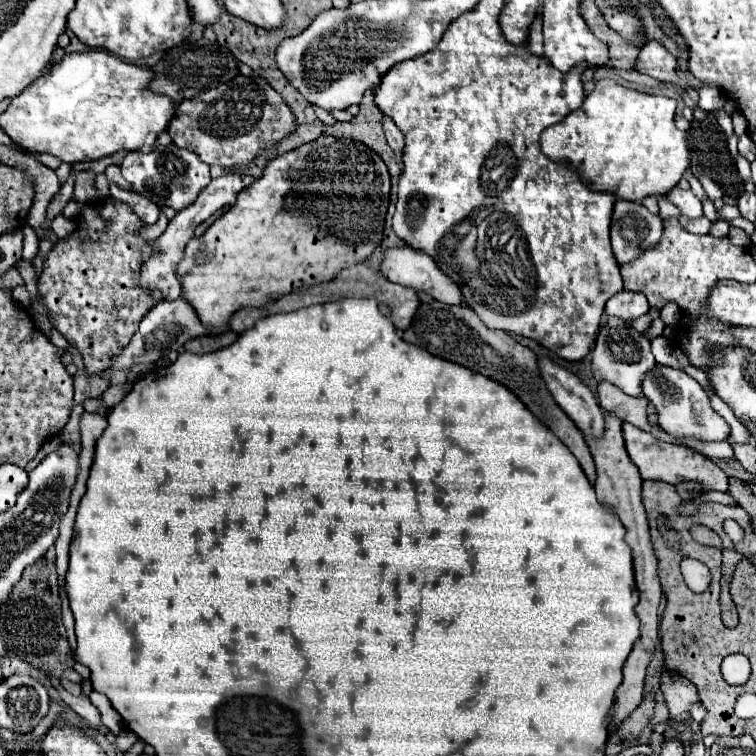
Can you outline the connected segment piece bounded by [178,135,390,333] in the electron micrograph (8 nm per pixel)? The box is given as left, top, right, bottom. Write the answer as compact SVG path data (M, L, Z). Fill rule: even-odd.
M324 135L288 153L276 155L268 161L262 177L240 191L230 211L216 219L202 237L188 241L184 259L178 265L182 297L196 309L206 329L218 333L228 325L232 311L262 307L298 287L326 283L338 271L368 259L380 245L388 199L388 167L382 157L364 143Z

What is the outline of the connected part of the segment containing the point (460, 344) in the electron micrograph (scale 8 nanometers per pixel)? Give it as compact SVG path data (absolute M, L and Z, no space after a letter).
M432 301L432 303L422 303L412 319L412 325L404 331L402 335L404 341L408 343L414 343L422 349L426 349L428 353L440 357L440 359L446 359L446 361L452 361L452 363L458 363L462 367L468 367L484 377L490 377L492 381L508 387L530 411L532 415L542 423L546 425L552 433L556 431L554 427L556 425L562 425L562 427L568 427L566 431L570 429L576 429L576 431L570 431L570 435L566 435L566 441L562 441L570 453L578 459L582 471L590 471L590 467L594 469L594 477L590 479L596 481L596 467L594 467L594 459L590 455L590 449L588 449L588 443L584 439L584 435L580 433L580 429L576 427L576 423L558 407L558 403L554 401L554 397L550 395L550 391L546 389L546 383L544 379L540 377L540 367L536 363L536 355L528 349L528 347L522 347L520 343L516 343L508 333L504 331L494 331L494 329L488 329L478 317L476 313L472 313L472 309L464 307L464 305L444 305L440 301Z

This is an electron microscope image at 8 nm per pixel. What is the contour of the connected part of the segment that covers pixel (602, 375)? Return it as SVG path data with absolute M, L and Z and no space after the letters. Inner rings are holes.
M606 317L606 321L602 323L600 333L596 337L594 351L592 351L594 379L598 383L608 381L632 397L642 397L644 393L640 389L640 379L654 365L656 365L656 361L650 351L650 341L640 331L636 331L630 325L630 321L624 321L620 317Z

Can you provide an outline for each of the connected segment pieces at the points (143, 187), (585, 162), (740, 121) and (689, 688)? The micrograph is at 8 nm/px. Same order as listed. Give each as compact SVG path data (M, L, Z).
M174 143L170 145L154 145L146 151L130 151L122 165L122 175L126 183L142 197L154 201L158 207L172 207L176 211L192 205L196 197L200 195L200 189L204 189L210 183L210 167L200 161L196 153L190 149L180 149Z
M602 79L596 83L594 91L584 99L584 105L576 113L570 113L566 119L542 133L540 151L550 161L576 167L580 181L592 187L592 191L604 191L624 201L642 203L642 199L648 195L666 195L672 187L676 187L682 173L690 165L686 137L674 125L674 111L676 99L638 93L618 85L614 79Z
M734 111L732 113L732 123L734 132L738 137L742 136L748 130L748 123L740 111Z
M670 671L662 675L662 693L666 697L672 717L682 717L690 711L692 703L698 703L696 687L682 675L672 675Z

